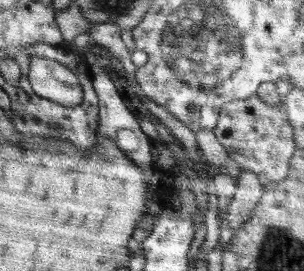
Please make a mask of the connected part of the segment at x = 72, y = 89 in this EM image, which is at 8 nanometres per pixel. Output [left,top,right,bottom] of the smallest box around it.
[28,54,83,106]

